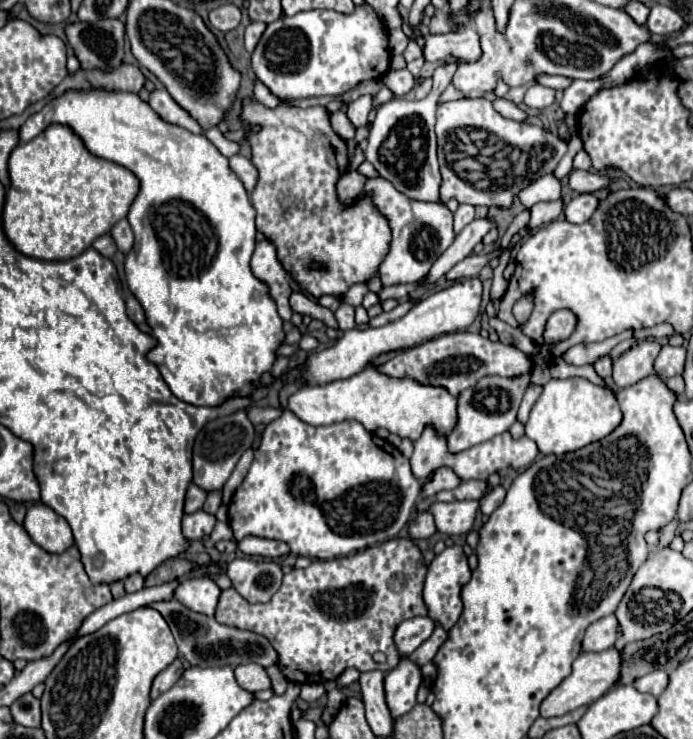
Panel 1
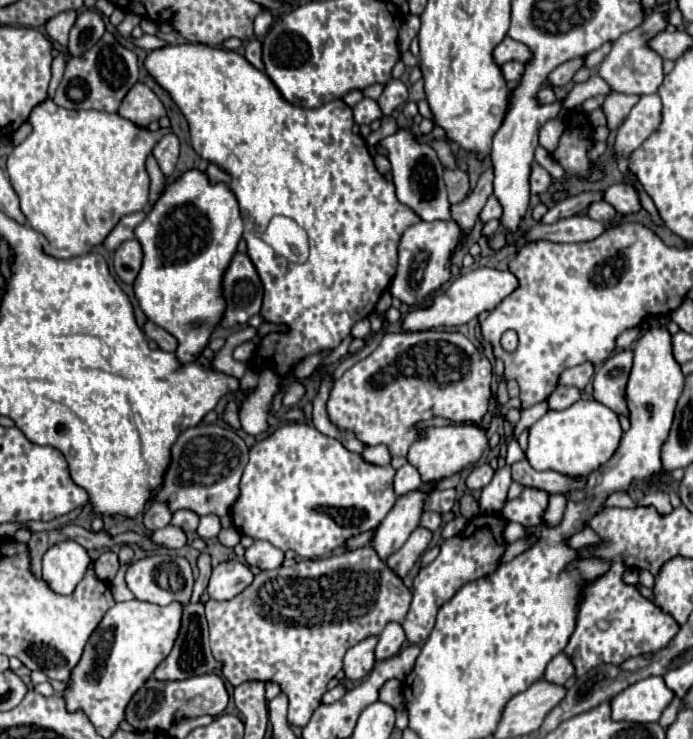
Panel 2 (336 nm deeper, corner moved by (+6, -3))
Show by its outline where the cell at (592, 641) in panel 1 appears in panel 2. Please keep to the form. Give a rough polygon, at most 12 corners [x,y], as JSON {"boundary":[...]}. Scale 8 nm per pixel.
{"boundary":[[559,653],[549,661],[543,677],[563,685],[573,677],[569,657]]}

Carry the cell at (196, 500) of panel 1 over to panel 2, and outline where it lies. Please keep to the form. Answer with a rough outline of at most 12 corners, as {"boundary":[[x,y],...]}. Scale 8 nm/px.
{"boundary":[[165,503],[149,505],[143,525],[149,531],[169,525],[173,513]]}

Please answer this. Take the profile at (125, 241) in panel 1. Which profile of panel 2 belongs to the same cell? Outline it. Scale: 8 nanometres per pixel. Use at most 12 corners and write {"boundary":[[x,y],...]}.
{"boundary":[[137,239],[115,251],[113,267],[123,283],[133,285],[143,251]]}

